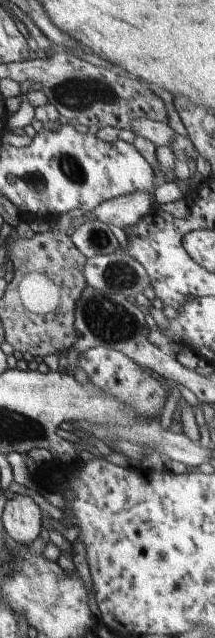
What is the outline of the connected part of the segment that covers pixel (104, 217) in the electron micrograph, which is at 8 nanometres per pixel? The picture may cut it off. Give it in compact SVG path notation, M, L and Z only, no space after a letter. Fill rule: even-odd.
M135 191L135 193L103 202L92 212L93 217L105 223L106 226L115 225L123 228L143 219L153 206L154 197L143 191Z

